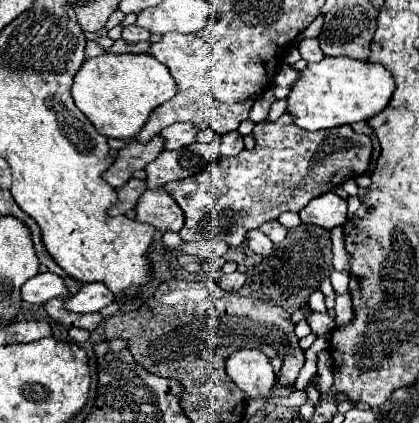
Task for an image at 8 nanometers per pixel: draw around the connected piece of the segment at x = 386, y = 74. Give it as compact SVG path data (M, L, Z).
M325 56L321 62L307 64L307 68L301 72L301 78L293 84L291 94L287 96L287 112L293 114L295 124L299 128L323 130L353 124L379 114L387 108L387 102L391 100L393 92L395 80L387 68L351 56Z

